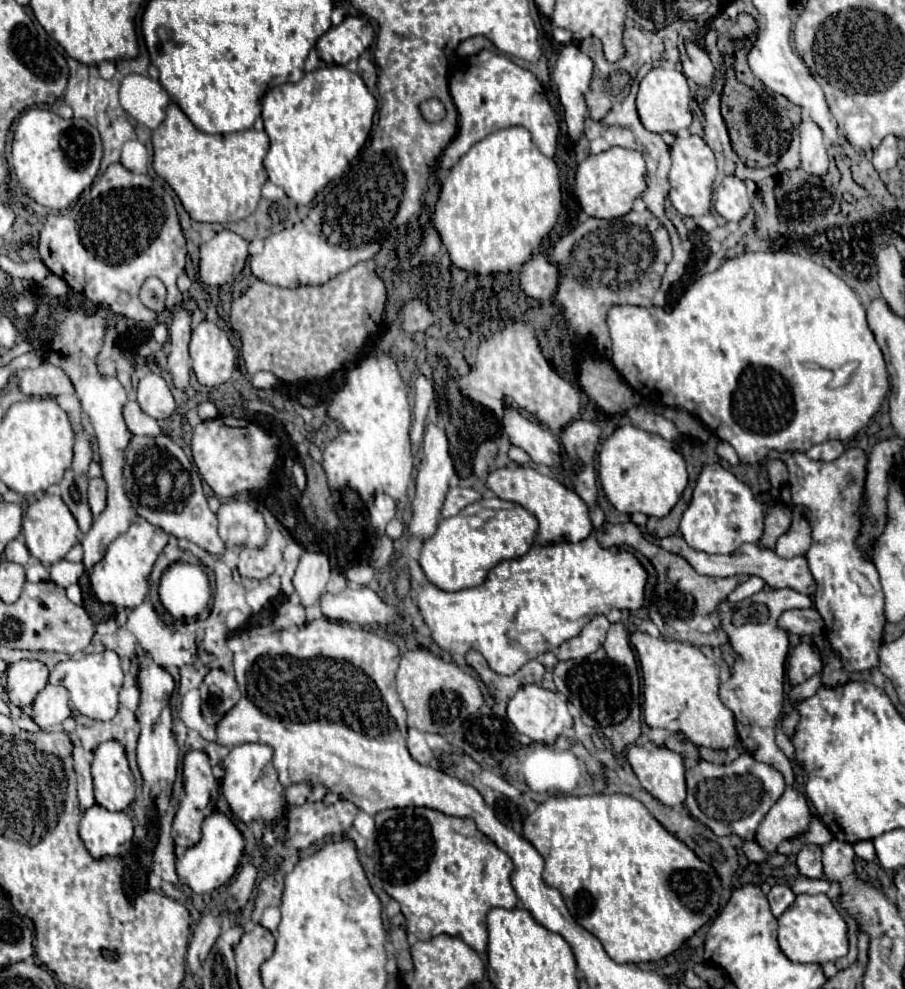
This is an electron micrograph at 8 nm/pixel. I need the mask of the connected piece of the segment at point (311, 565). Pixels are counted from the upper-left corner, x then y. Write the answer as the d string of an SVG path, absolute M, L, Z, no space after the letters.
M305 553L295 569L293 585L305 607L317 605L329 581L329 559L325 553Z

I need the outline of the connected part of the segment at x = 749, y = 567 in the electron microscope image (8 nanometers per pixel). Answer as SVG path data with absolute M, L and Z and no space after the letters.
M643 533L647 541L651 543L657 543L659 547L667 549L669 553L675 553L675 555L681 555L683 559L689 561L689 565L701 573L701 575L711 575L711 577L731 577L731 575L757 575L761 579L765 579L765 583L771 587L771 589L783 589L783 587L789 587L789 589L795 589L799 593L805 593L809 597L813 597L813 591L815 591L815 583L813 583L813 575L809 571L809 565L807 565L807 559L805 557L791 557L791 559L781 559L775 555L773 549L767 549L767 547L761 547L757 543L745 543L745 547L739 547L737 551L729 553L729 555L705 555L703 551L693 551L685 539L681 539L679 533L675 535L669 535L669 537L653 537L649 533Z

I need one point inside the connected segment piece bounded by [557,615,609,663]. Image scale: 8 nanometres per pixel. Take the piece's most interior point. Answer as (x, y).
(579, 648)

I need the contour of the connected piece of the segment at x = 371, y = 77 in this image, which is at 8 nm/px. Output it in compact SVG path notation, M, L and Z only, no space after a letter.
M361 57L361 59L359 59L359 69L357 69L357 73L361 75L361 79L365 81L365 85L367 85L369 89L375 87L375 83L377 83L377 69L375 69L375 65L373 65L371 59Z

